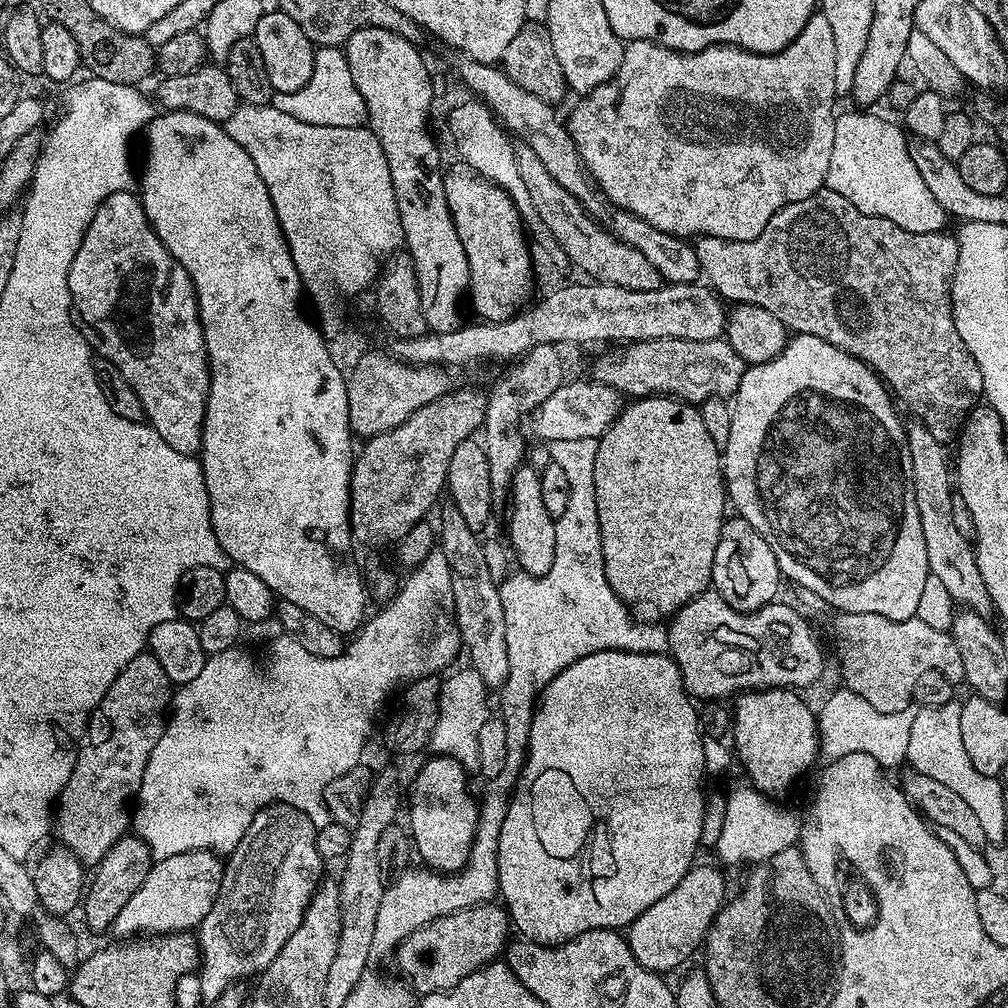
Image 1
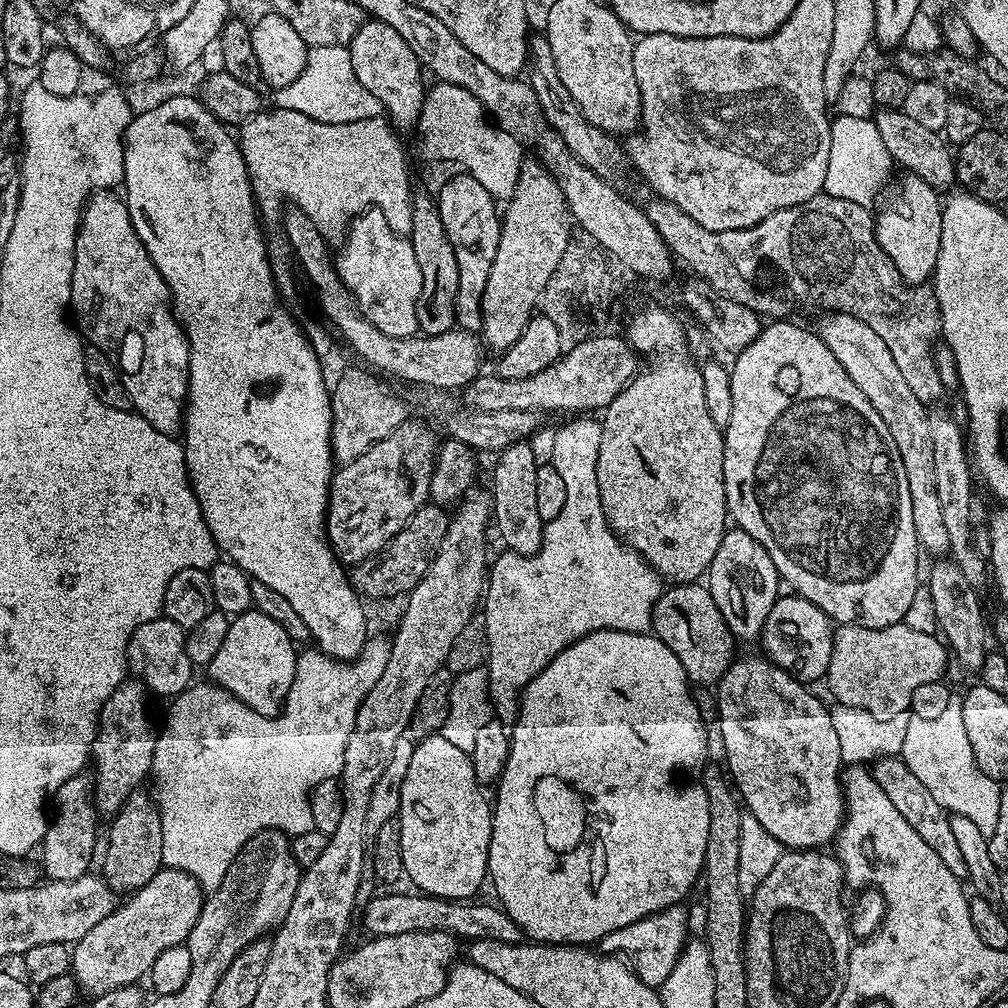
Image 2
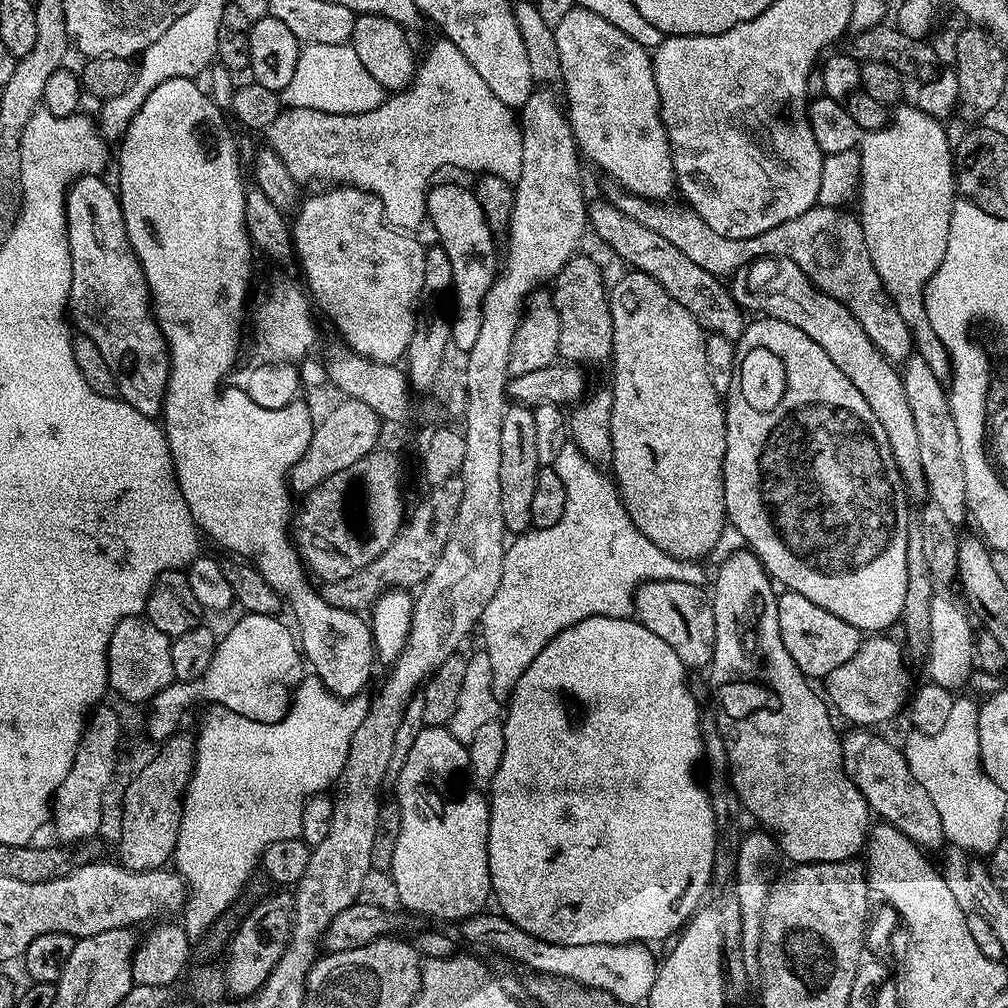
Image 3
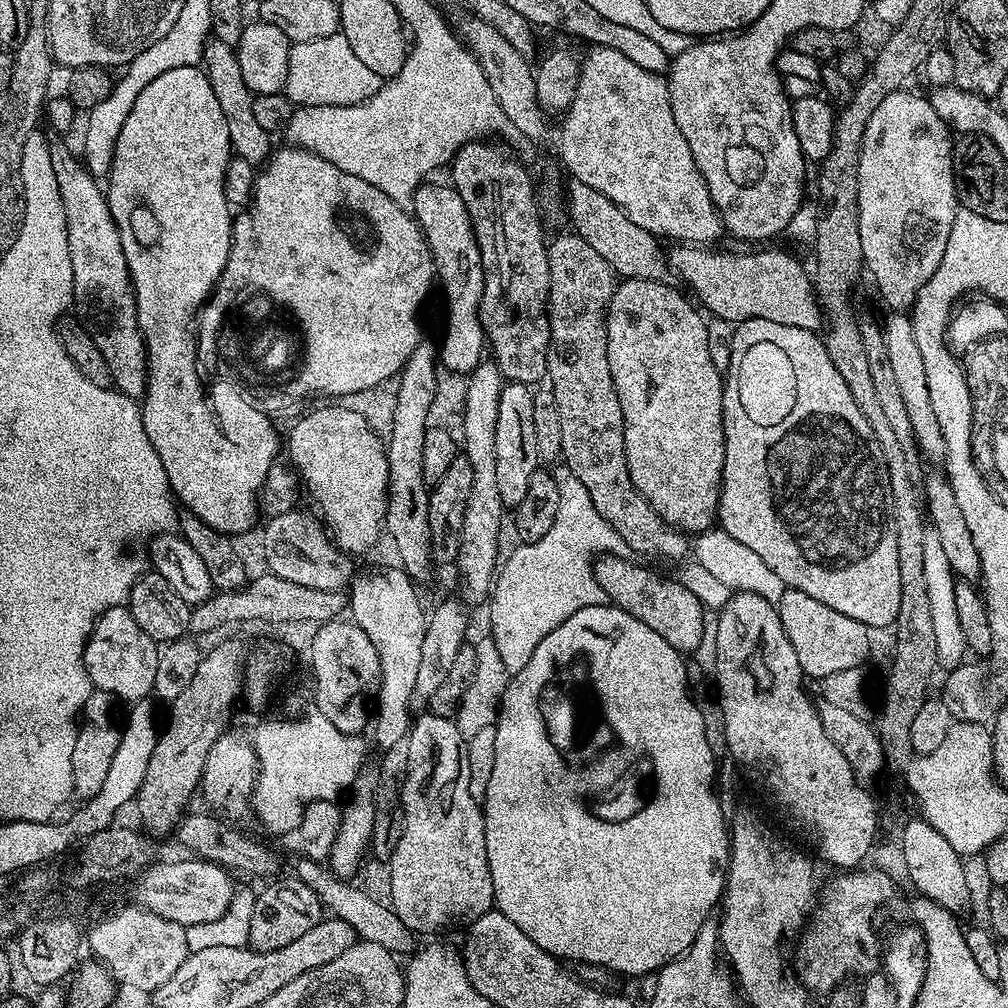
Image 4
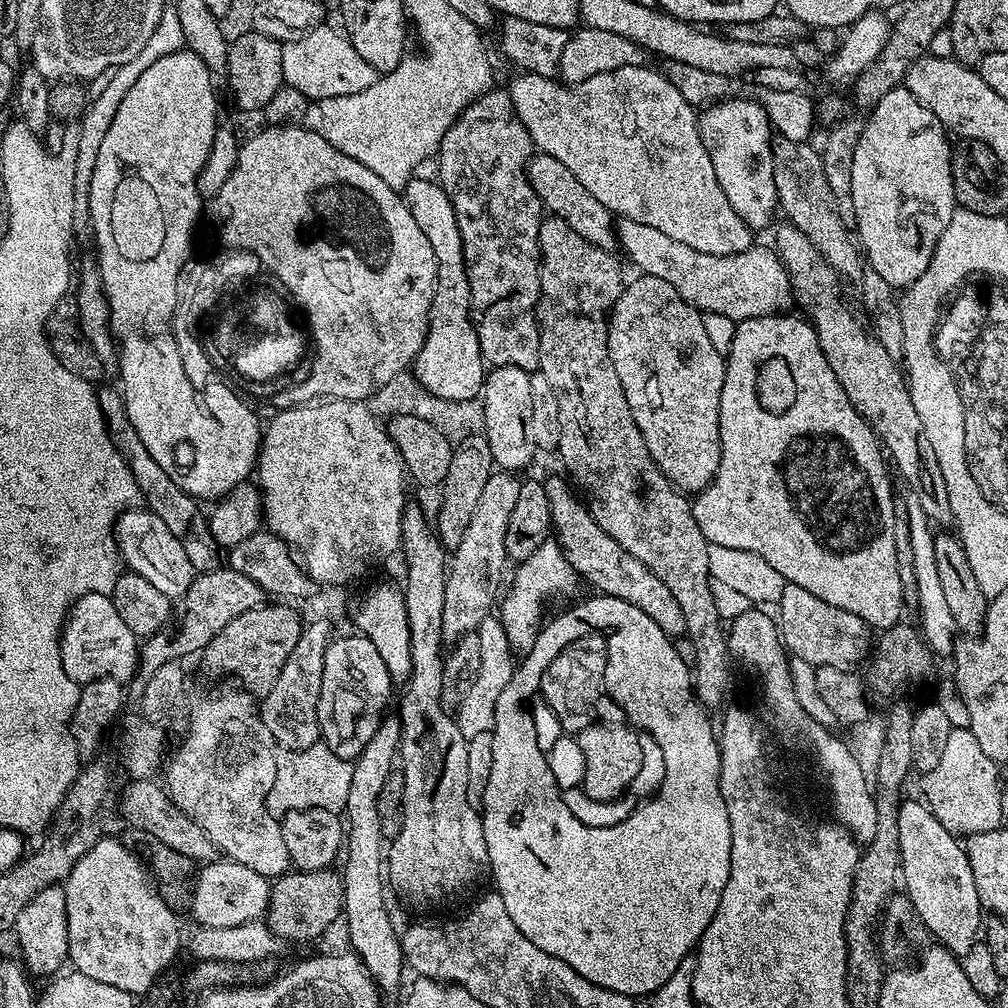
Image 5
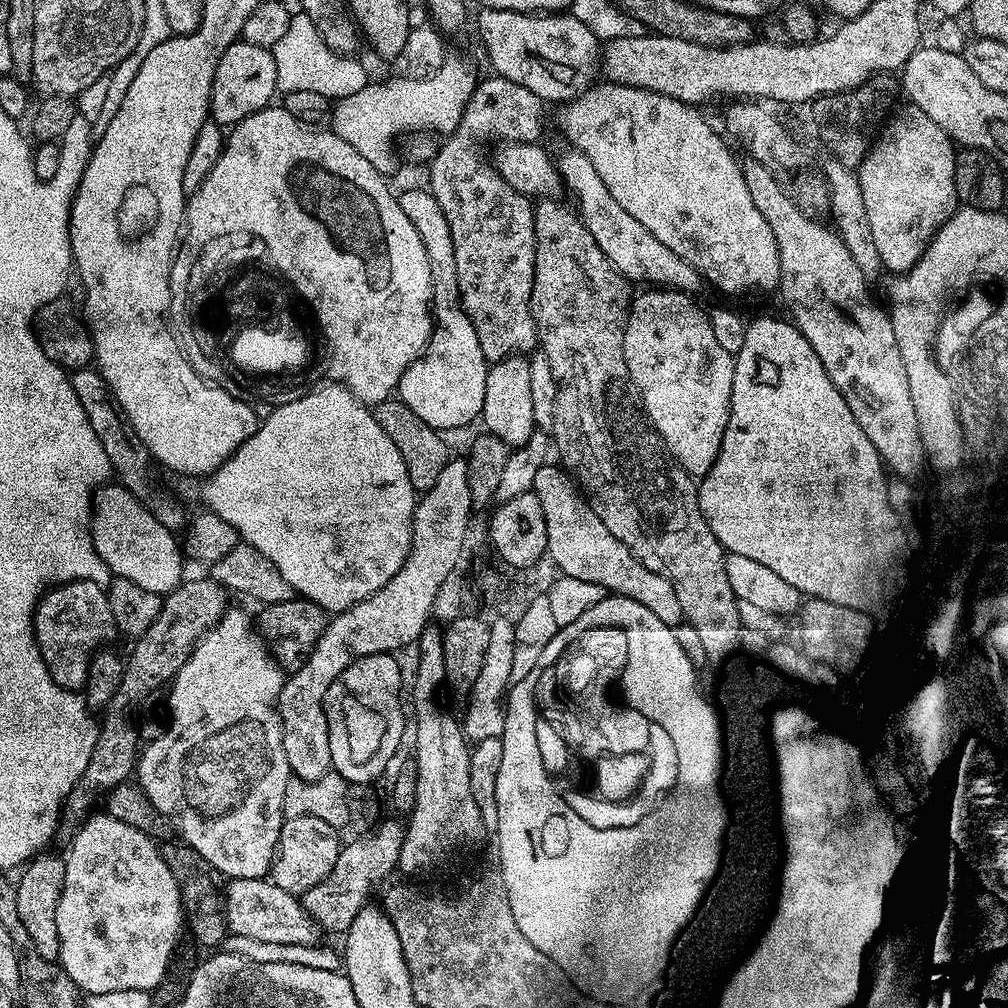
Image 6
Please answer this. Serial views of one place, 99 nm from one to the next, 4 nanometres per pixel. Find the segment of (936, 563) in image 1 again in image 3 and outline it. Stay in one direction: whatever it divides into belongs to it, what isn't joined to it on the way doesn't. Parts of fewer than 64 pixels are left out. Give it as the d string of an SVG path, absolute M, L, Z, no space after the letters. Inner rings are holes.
M762 256L741 268L731 277L730 291L745 313L763 314L770 320L790 322L790 326L798 326L806 338L814 338L814 342L818 342L818 346L830 354L830 362L834 362L834 366L838 366L838 370L842 370L842 374L846 374L846 378L858 386L862 398L870 402L874 418L882 422L886 442L890 442L890 450L894 454L900 478L906 485L907 495L913 501L923 501L928 495L928 487L922 472L922 454L918 454L918 430L914 427L914 414L910 414L910 402L906 402L903 375L893 361L877 350L854 314L850 314L842 302L814 288L810 278L806 278L806 274L802 274L793 261L784 256Z

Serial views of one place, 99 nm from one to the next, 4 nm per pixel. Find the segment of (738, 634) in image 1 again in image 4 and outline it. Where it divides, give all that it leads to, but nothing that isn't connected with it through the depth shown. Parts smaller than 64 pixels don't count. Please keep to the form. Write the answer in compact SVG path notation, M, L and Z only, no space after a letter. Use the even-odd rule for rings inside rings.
M601 554L594 561L594 571L605 597L617 608L646 622L654 634L662 634L662 638L666 638L674 650L681 654L695 653L695 648L704 636L704 605L698 602L698 598L694 598L694 594L690 594L690 590L686 590L679 579L667 580L662 573L655 572L652 568L643 568L632 560L623 560L624 558L620 554ZM785 587L777 604L777 612L794 652L798 655L805 677L823 680L841 670L860 668L869 650L870 629L854 618L847 618L838 610L831 610L802 590Z

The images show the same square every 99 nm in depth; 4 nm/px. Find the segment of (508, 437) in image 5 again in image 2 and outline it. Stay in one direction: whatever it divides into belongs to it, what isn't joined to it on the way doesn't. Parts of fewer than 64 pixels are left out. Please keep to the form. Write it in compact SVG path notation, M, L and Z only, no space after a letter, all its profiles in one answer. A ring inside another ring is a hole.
M528 442L511 444L506 446L495 457L496 465L492 468L492 488L490 487L490 503L492 505L492 520L494 521L494 532L500 535L503 547L509 552L517 552L523 556L533 556L542 546L544 541L544 525L542 518L538 518L538 505L536 505L535 479L537 466L534 455Z

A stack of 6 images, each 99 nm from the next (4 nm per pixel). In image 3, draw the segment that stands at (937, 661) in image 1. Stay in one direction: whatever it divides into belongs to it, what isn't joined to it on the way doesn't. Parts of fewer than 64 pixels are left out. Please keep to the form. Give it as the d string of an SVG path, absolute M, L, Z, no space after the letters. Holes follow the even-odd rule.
M888 634L869 635L848 662L842 663L826 677L827 703L837 713L840 711L849 720L849 725L880 726L876 724L894 719L899 714L900 707L903 704L905 707L910 696L908 668L904 665L905 653L901 645L897 641L896 644Z

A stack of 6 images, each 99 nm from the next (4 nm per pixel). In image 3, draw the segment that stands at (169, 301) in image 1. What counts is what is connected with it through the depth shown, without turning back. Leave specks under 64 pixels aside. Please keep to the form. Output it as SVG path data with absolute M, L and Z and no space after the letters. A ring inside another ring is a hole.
M103 175L94 176L78 176L71 184L68 185L68 194L64 198L64 209L66 210L66 226L68 227L68 249L70 250L70 258L72 259L72 294L70 297L70 320L73 325L78 327L79 335L90 338L98 346L98 350L102 354L102 358L106 358L106 366L110 366L110 370L116 379L116 387L119 395L127 404L134 406L134 410L138 410L138 414L146 414L153 418L161 415L164 406L164 391L168 385L168 344L164 340L162 330L158 326L154 309L152 306L152 295L148 289L146 282L146 274L142 270L140 260L134 254L134 250L130 246L130 238L126 234L126 222L122 218L122 210L120 209L120 197L110 185L104 181Z

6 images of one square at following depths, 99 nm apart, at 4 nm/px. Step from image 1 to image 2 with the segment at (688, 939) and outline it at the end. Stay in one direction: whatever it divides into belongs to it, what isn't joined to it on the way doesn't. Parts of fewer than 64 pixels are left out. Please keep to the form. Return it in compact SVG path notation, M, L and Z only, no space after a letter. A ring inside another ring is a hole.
M677 906L656 912L638 922L630 922L630 926L622 926L622 930L606 934L598 942L598 948L601 953L615 954L623 958L638 979L652 988L659 989L660 985L666 982L666 978L670 978L670 970L674 970L689 936L688 912L684 906Z

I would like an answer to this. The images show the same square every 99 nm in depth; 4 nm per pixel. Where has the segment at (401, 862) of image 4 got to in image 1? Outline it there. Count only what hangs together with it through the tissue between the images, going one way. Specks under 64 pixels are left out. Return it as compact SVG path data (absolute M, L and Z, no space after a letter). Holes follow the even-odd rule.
M429 755L429 760L416 772L412 780L412 805L407 805L408 822L406 828L411 835L411 843L417 857L421 856L427 867L445 874L460 871L468 862L468 855L472 849L472 842L476 839L476 827L478 826L477 797L468 796L469 773L462 767L453 756Z

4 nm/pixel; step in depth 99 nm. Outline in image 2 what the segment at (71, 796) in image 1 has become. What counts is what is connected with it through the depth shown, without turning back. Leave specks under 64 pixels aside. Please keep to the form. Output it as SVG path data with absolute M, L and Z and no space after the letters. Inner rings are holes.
M136 678L125 679L106 698L100 711L100 723L90 749L90 768L94 773L94 803L97 813L115 814L120 811L132 792L149 779L154 767L158 736L152 733L152 720L148 717L150 693Z

